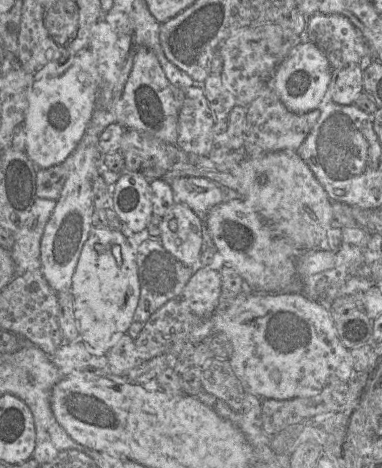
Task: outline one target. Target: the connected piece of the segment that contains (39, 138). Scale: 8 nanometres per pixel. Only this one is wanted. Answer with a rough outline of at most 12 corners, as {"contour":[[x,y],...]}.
{"contour":[[90,48],[34,79],[23,121],[38,169],[63,162],[96,107]]}

